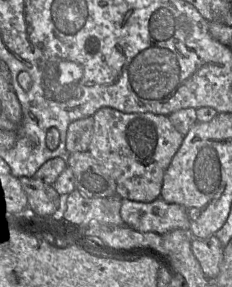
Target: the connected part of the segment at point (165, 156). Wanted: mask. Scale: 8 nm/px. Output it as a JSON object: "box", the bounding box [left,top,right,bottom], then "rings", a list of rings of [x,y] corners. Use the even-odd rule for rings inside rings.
{"box":[88,107,183,202],"rings":[[[102,107],[92,116],[93,132],[88,151],[103,172],[116,182],[116,193],[122,199],[152,202],[160,197],[163,177],[183,137],[166,115],[123,113]]]}

